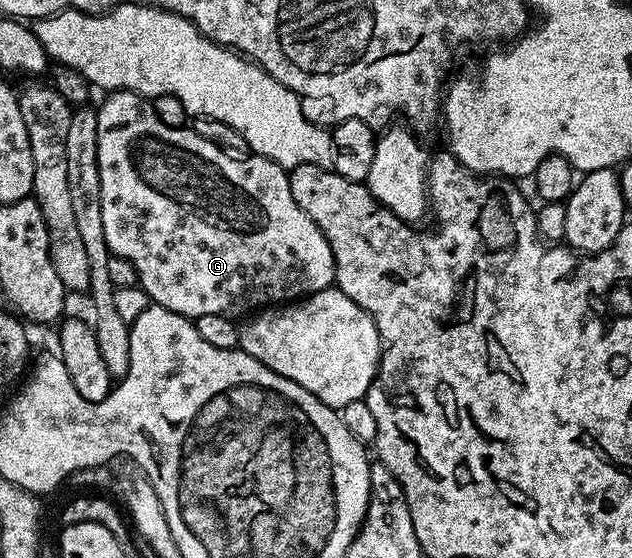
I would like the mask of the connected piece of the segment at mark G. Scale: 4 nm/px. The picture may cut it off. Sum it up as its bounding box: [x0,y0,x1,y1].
[97,90,336,320]

